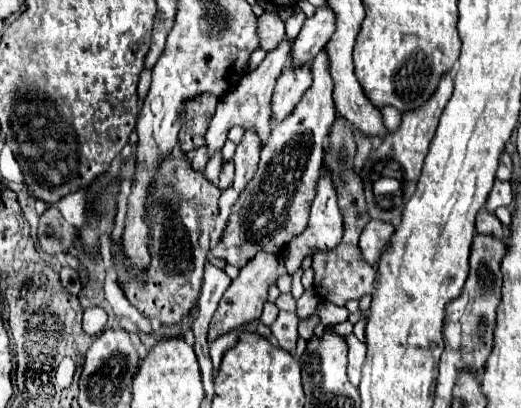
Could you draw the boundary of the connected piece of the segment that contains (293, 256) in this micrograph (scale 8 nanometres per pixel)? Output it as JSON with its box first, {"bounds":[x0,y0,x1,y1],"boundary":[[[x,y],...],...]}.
{"bounds":[284,170,342,274],"boundary":[[[322,170],[322,176],[318,180],[318,194],[310,210],[310,222],[308,228],[302,232],[302,236],[294,238],[284,254],[284,264],[290,274],[294,274],[304,256],[312,250],[328,250],[336,246],[342,238],[342,214],[336,204],[334,186],[330,182],[330,174]]]}

